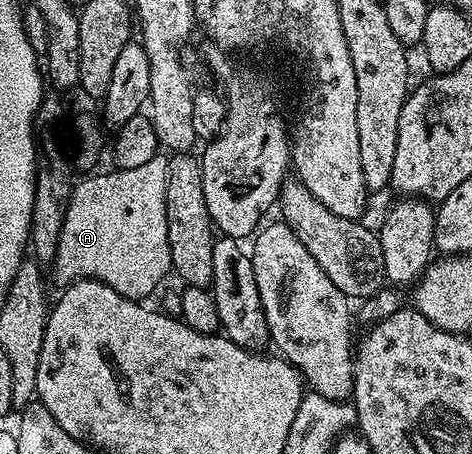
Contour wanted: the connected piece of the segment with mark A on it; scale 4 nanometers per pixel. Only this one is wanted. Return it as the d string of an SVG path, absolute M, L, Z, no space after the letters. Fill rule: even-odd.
M157 156L138 168L114 168L110 172L91 173L71 190L64 228L60 228L60 244L52 263L54 278L61 284L83 280L104 282L108 288L120 292L125 298L146 300L157 288L158 281L172 270L166 219L166 158Z

